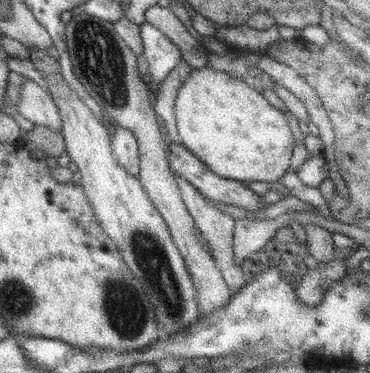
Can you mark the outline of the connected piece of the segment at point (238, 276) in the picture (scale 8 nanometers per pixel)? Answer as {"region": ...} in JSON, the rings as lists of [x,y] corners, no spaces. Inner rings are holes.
{"region":[[[174,174],[174,177],[178,182],[181,196],[188,208],[189,214],[194,218],[196,227],[200,232],[200,236],[202,236],[202,240],[208,244],[210,254],[213,254],[213,259],[215,260],[217,268],[221,271],[224,281],[229,285],[233,294],[239,292],[247,282],[243,279],[241,269],[235,266],[235,258],[233,258],[234,228],[236,220],[233,219],[232,216],[227,216],[223,211],[220,211],[210,199],[207,202],[205,196],[203,196],[194,186],[186,182],[184,178],[176,176],[176,174]]]}

